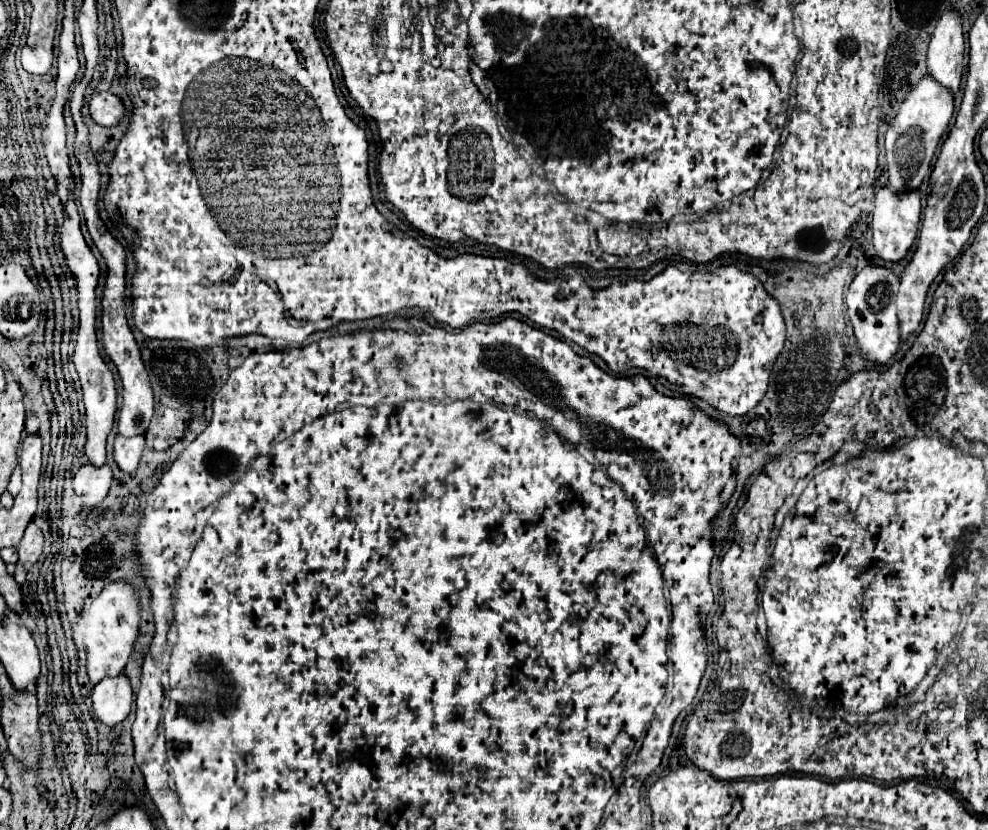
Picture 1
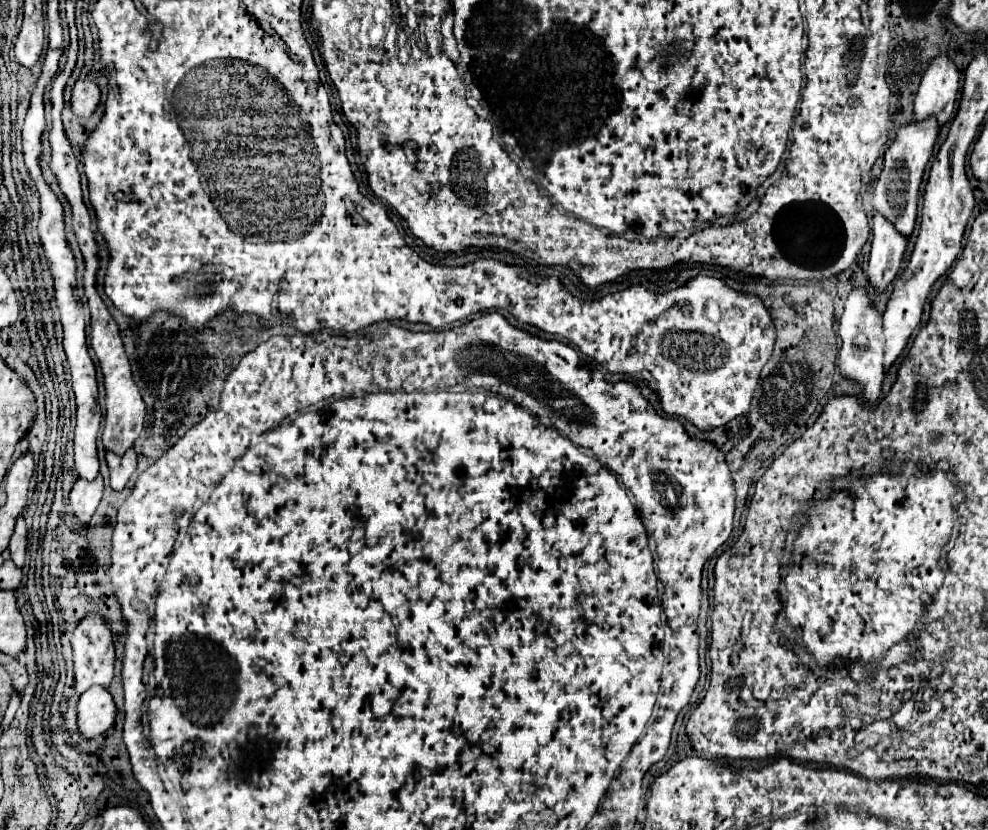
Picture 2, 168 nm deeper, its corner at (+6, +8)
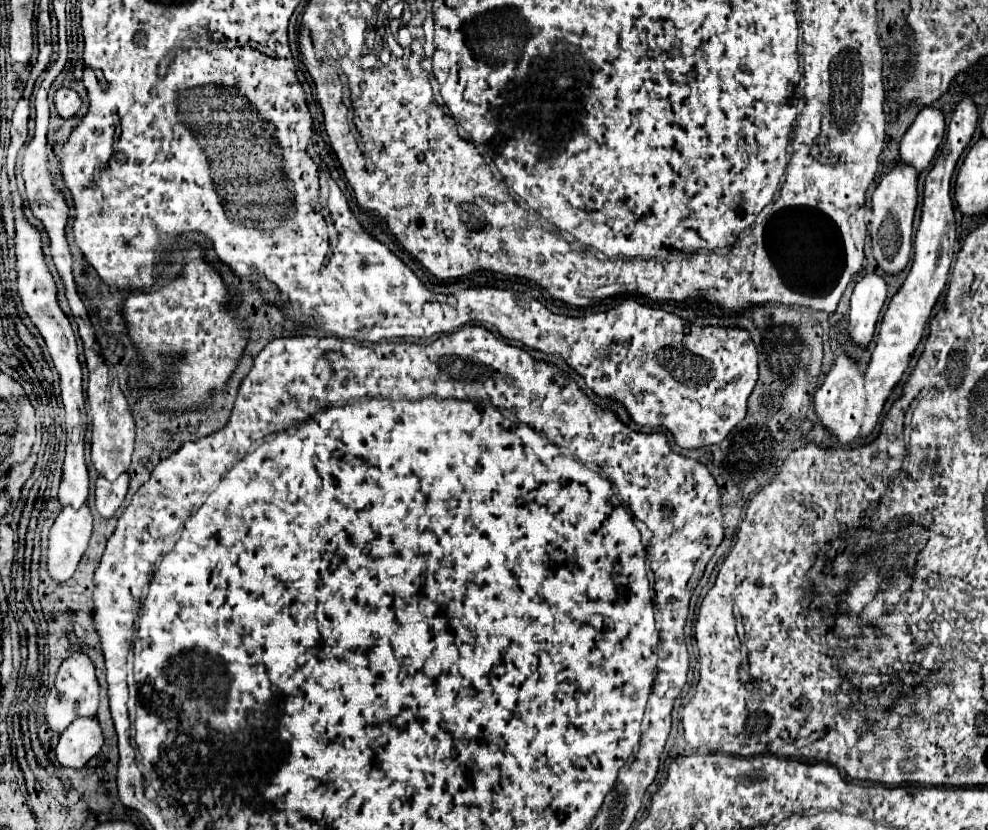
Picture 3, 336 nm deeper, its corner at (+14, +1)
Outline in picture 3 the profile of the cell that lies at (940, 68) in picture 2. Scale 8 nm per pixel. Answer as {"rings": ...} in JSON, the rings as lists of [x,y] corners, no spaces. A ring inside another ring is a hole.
{"rings":[[[937,107],[919,109],[915,121],[909,125],[901,139],[901,161],[911,163],[923,171],[935,157],[945,133],[945,117]]]}

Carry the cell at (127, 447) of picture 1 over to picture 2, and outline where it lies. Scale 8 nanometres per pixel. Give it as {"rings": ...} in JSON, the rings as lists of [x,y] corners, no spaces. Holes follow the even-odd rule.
{"rings":[[[131,448],[129,452],[125,452],[125,456],[117,456],[117,454],[111,454],[107,452],[107,466],[109,466],[109,478],[111,478],[111,488],[121,492],[131,474],[135,472],[137,468],[137,456],[135,456],[135,450]]]}

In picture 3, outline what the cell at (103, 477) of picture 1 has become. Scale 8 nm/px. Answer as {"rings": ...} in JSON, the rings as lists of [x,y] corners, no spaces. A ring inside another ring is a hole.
{"rings":[[[83,503],[81,509],[63,507],[59,517],[55,519],[49,533],[49,575],[63,583],[67,581],[81,555],[87,549],[91,537],[91,511],[89,505]]]}

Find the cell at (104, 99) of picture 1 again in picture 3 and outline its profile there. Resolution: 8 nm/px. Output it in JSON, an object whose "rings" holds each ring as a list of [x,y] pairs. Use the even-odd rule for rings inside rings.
{"rings":[[[61,87],[57,93],[55,93],[55,107],[57,107],[57,113],[63,117],[63,119],[71,119],[79,109],[81,109],[83,101],[81,97],[77,95],[77,91],[73,89],[65,89]]]}

